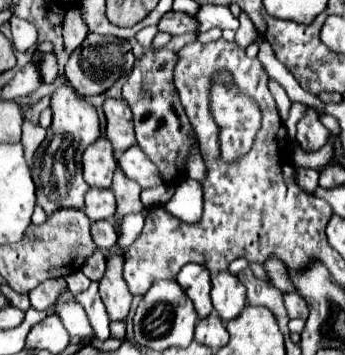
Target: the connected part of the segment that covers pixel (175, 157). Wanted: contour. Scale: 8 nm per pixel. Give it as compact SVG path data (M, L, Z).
M149 49L129 73L123 85L123 99L129 103L135 119L135 133L139 147L159 167L165 181L181 181L185 177L185 155L189 151L189 119L179 103L173 85L173 67L177 55L169 49Z

